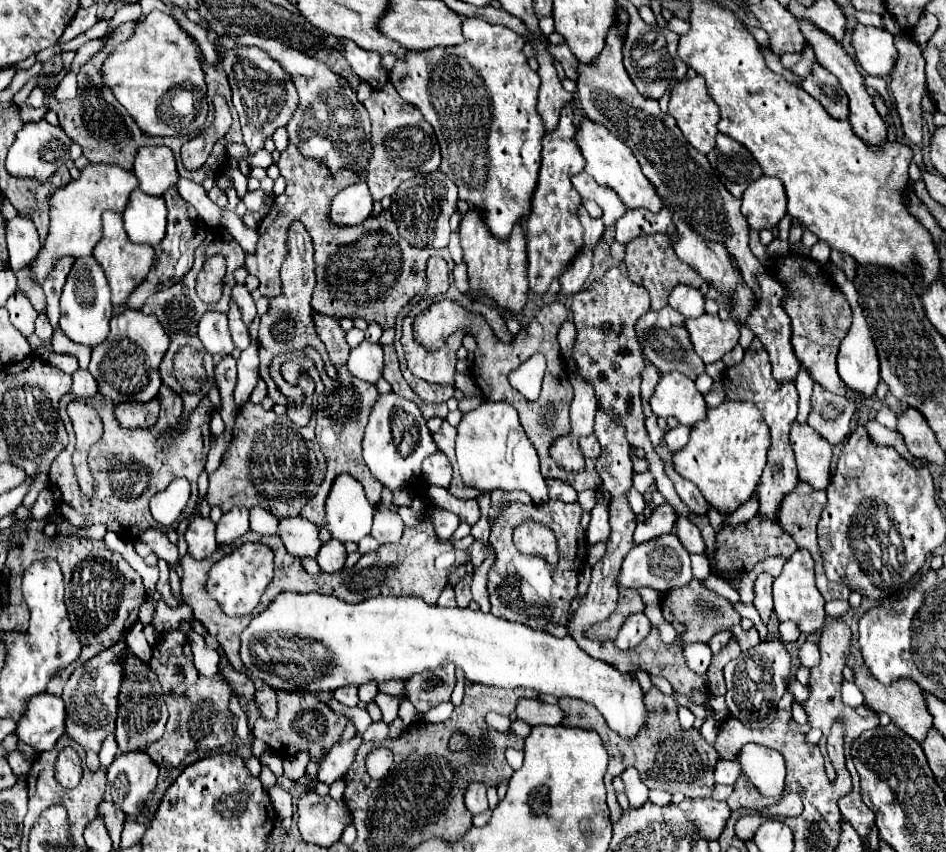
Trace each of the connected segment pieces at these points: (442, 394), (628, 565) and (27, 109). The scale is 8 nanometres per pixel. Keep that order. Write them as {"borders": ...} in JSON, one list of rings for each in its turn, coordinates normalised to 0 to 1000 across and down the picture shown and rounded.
{"borders":[[[[425,385],[416,386],[418,398],[415,405],[423,425],[424,435],[427,442],[429,442],[429,447],[431,447],[431,452],[436,454],[436,459],[438,459],[448,473],[469,473],[469,471],[474,471],[474,468],[480,464],[480,457],[478,457],[476,452],[459,452],[459,450],[450,450],[450,447],[442,445],[442,442],[439,442],[433,435],[431,435],[426,407],[423,403]]],[[[708,626],[708,628],[700,628],[696,633],[687,633],[683,637],[670,640],[668,647],[662,651],[662,656],[658,658],[655,673],[651,677],[651,689],[687,689],[691,694],[704,696],[712,689],[721,689],[727,687],[732,680],[732,668],[729,668],[729,649],[723,644],[723,640]]],[[[25,123],[25,126],[21,128],[21,137],[23,137],[25,144],[30,144],[30,142],[42,142],[42,140],[47,140],[47,133],[49,133],[47,126],[44,126],[44,128],[36,128],[36,126],[32,126],[32,123]]]]}

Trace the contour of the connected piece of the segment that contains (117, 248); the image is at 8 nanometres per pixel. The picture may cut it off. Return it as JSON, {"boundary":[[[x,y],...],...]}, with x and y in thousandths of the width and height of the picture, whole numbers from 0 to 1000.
{"boundary":[[[112,248],[108,252],[108,281],[99,290],[99,304],[106,309],[106,313],[112,320],[116,342],[118,342],[118,358],[121,360],[131,360],[135,346],[154,327],[161,309],[163,309],[163,292],[159,288],[144,288],[133,278],[131,264],[129,264],[129,252],[121,248]]]}

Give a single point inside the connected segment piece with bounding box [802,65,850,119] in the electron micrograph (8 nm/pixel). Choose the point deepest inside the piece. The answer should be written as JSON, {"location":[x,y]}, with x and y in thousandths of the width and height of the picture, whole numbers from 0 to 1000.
{"location":[871,103]}

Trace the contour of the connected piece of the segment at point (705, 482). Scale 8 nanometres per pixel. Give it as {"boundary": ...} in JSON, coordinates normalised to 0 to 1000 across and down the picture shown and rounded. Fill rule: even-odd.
{"boundary":[[[767,468],[759,478],[748,480],[744,494],[732,501],[727,522],[712,532],[710,543],[721,560],[736,567],[753,595],[761,602],[774,602],[795,583],[810,546],[812,522],[812,499],[808,499],[799,475]]]}

